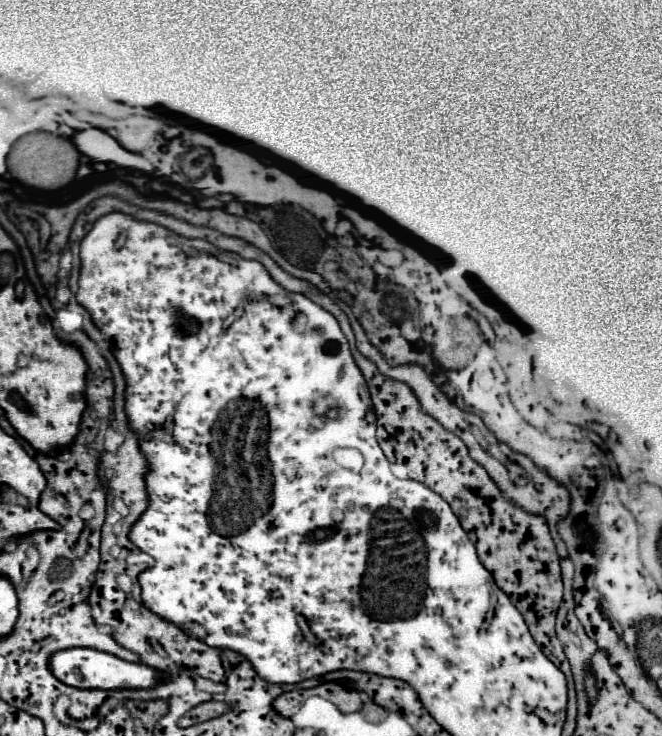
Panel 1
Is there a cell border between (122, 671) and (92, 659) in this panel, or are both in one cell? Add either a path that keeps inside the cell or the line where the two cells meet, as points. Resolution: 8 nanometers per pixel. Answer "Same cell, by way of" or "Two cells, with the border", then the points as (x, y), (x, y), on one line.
Same cell, by way of (121, 672)

